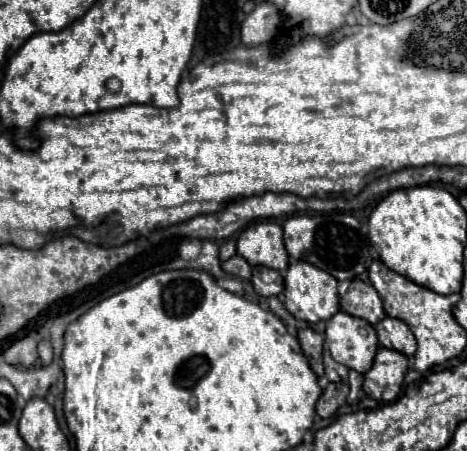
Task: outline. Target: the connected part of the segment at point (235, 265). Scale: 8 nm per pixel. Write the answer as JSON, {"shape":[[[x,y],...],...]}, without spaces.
{"shape":[[[234,255],[232,259],[224,261],[224,263],[222,263],[222,269],[224,269],[226,273],[236,275],[236,277],[242,277],[242,279],[250,279],[250,275],[252,275],[252,267],[250,267],[248,261],[246,261],[244,257],[240,257],[240,255]]]}

